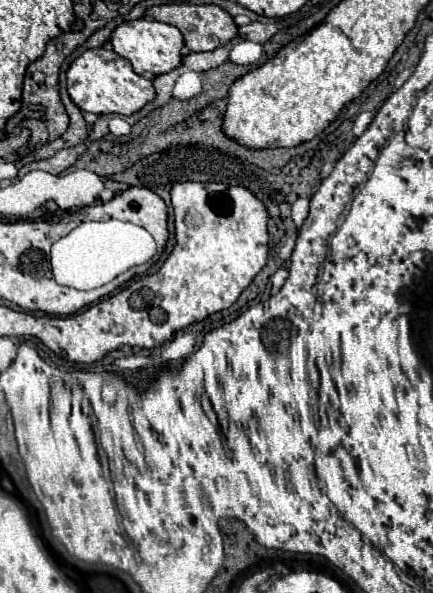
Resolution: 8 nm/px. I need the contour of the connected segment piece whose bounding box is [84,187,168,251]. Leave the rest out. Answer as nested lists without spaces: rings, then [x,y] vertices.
[[[128,187],[118,191],[106,203],[84,207],[84,221],[106,221],[110,217],[142,225],[156,239],[158,251],[164,249],[168,239],[168,209],[154,191],[146,187]]]

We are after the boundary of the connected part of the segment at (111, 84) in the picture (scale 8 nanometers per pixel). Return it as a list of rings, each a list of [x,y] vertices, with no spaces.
[[[88,49],[66,71],[68,95],[82,109],[96,115],[132,115],[154,99],[152,81],[134,73],[132,65],[118,57],[112,49]]]

